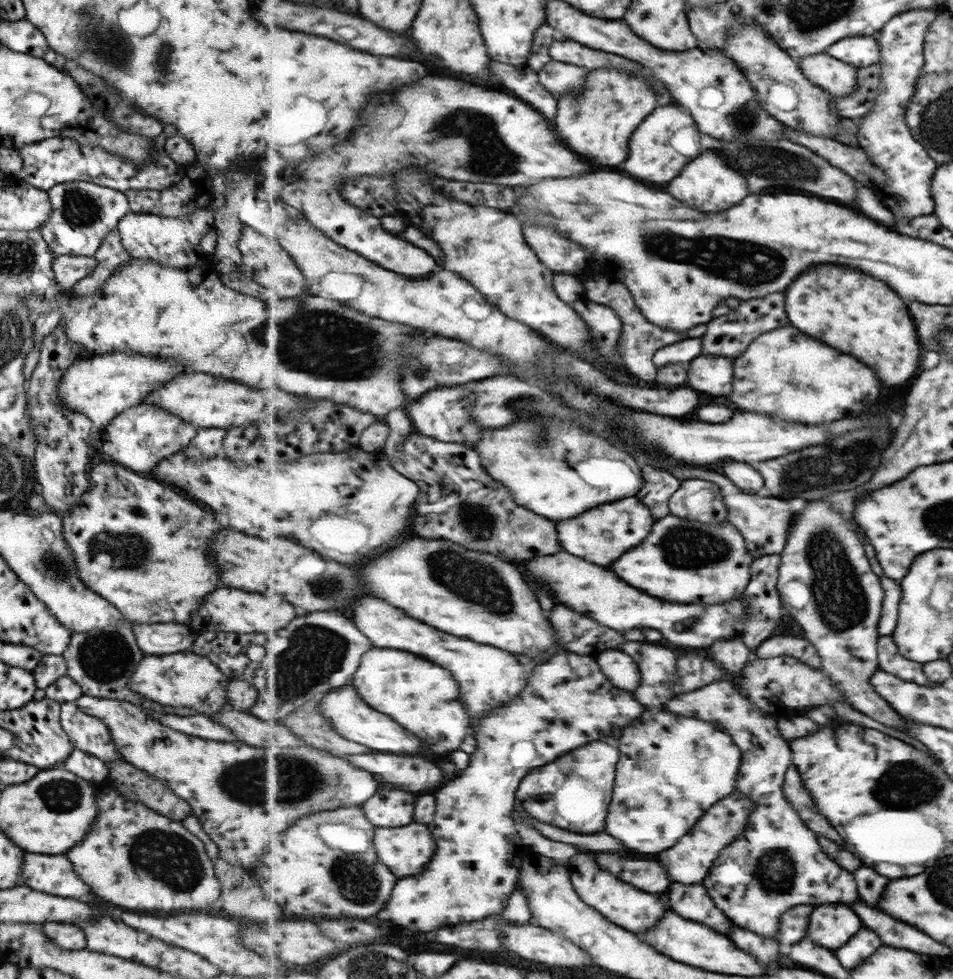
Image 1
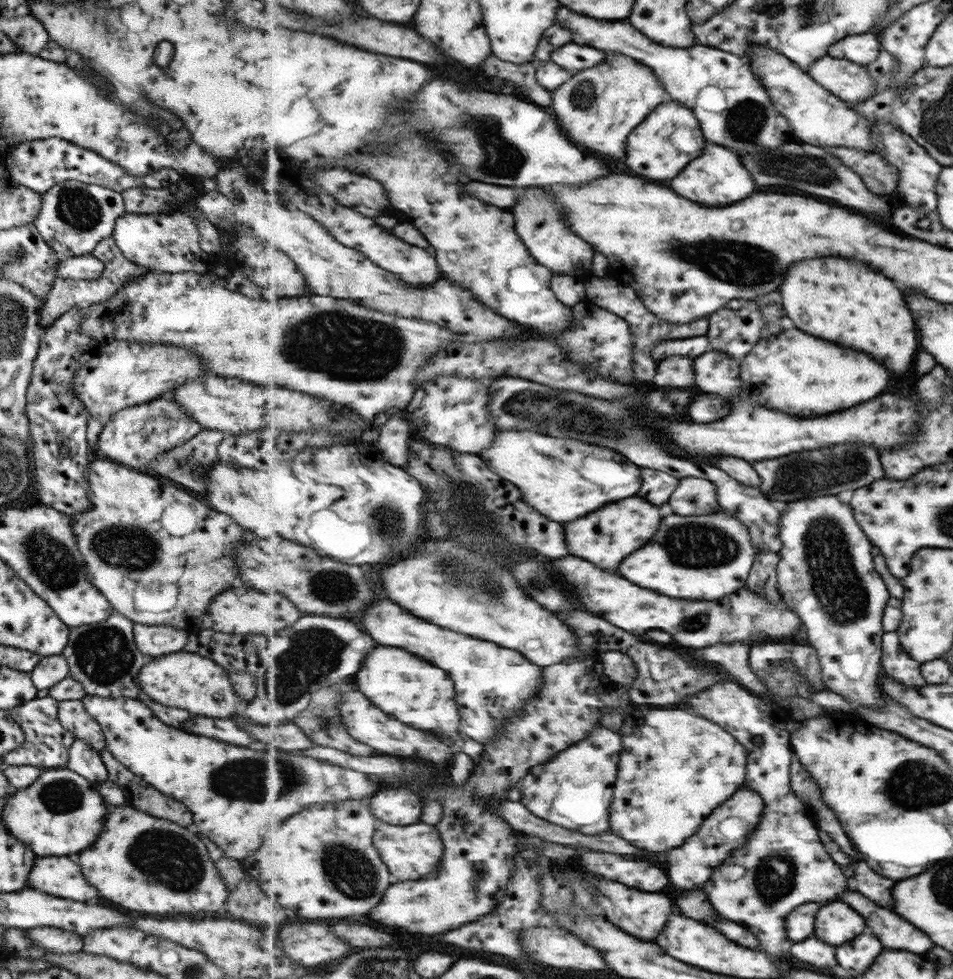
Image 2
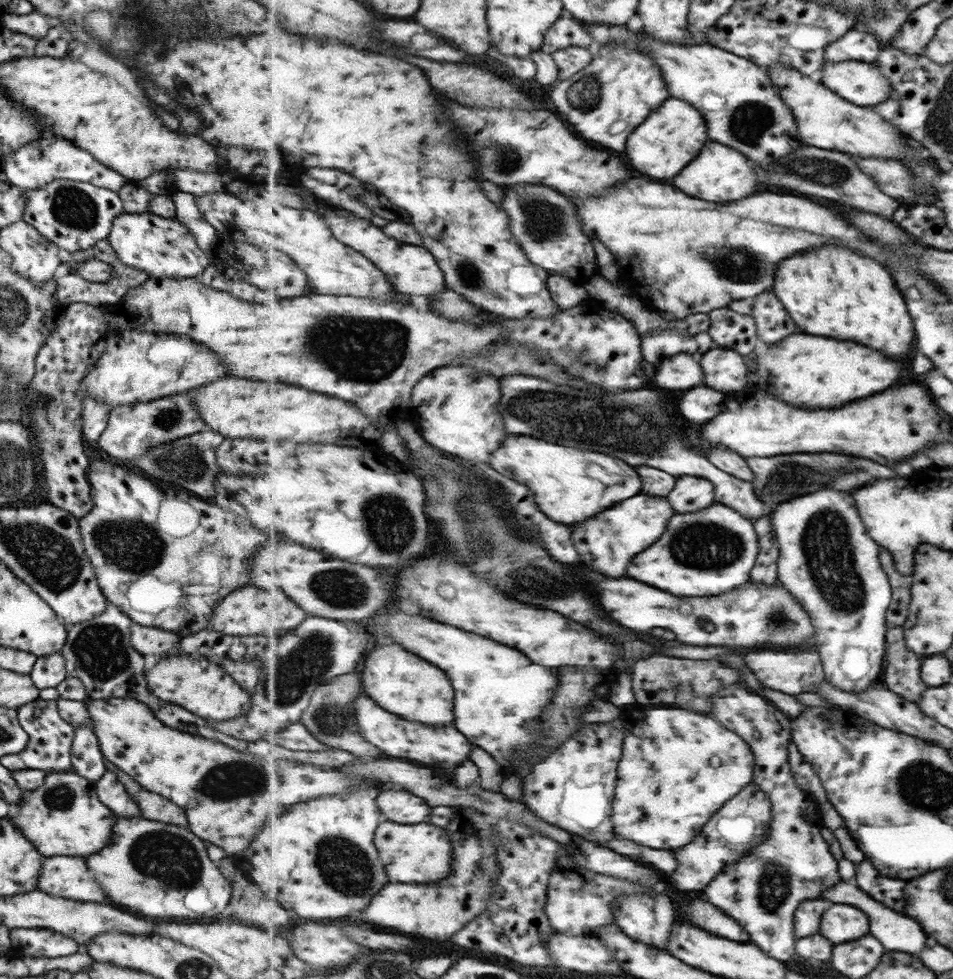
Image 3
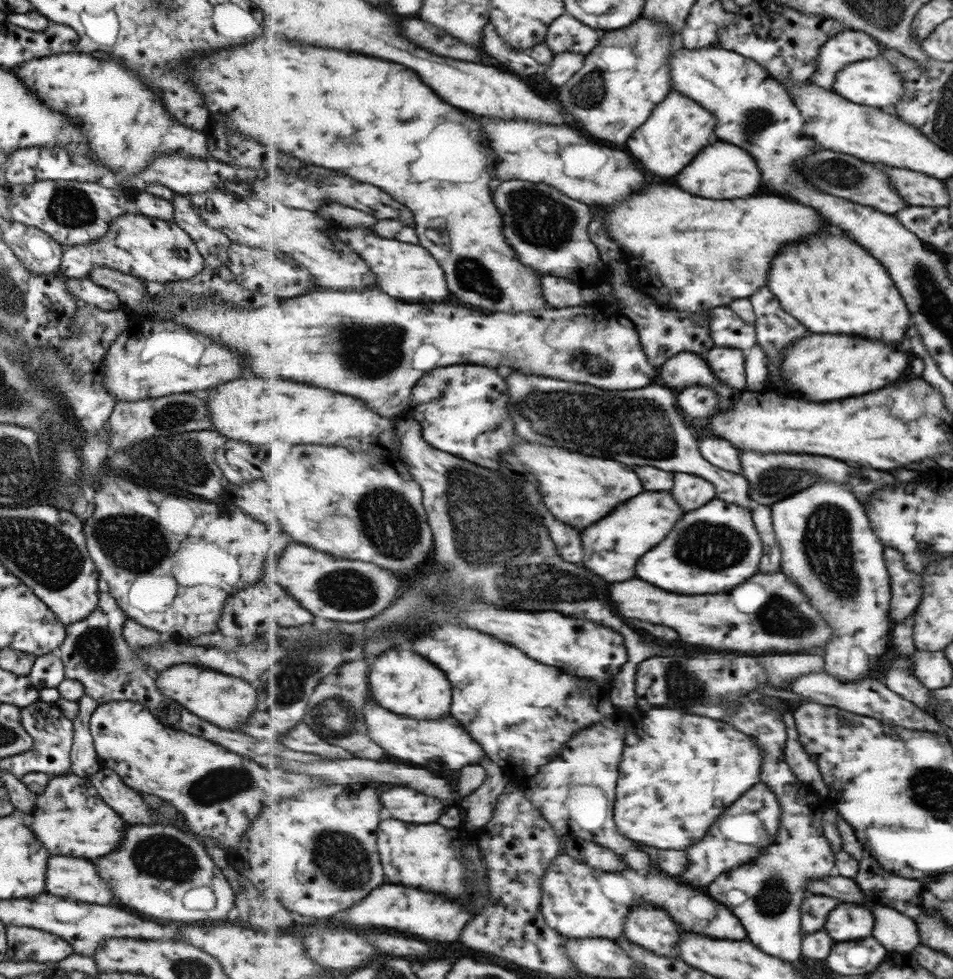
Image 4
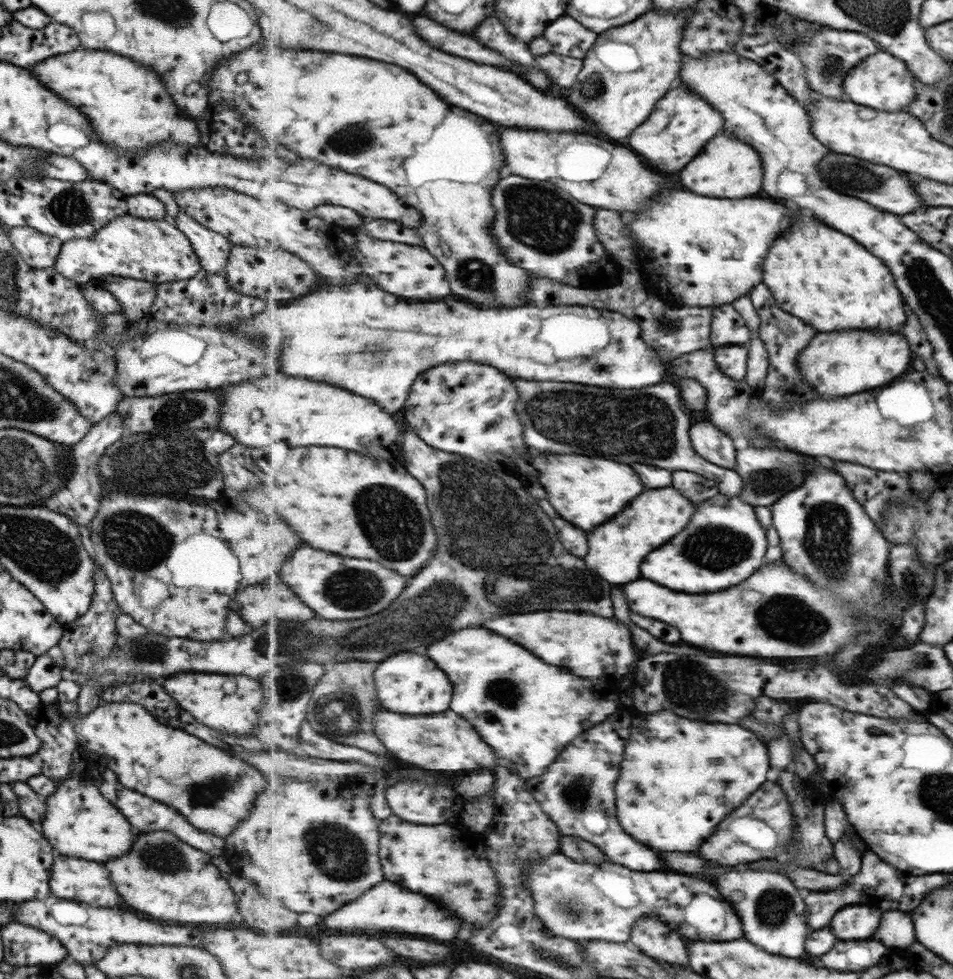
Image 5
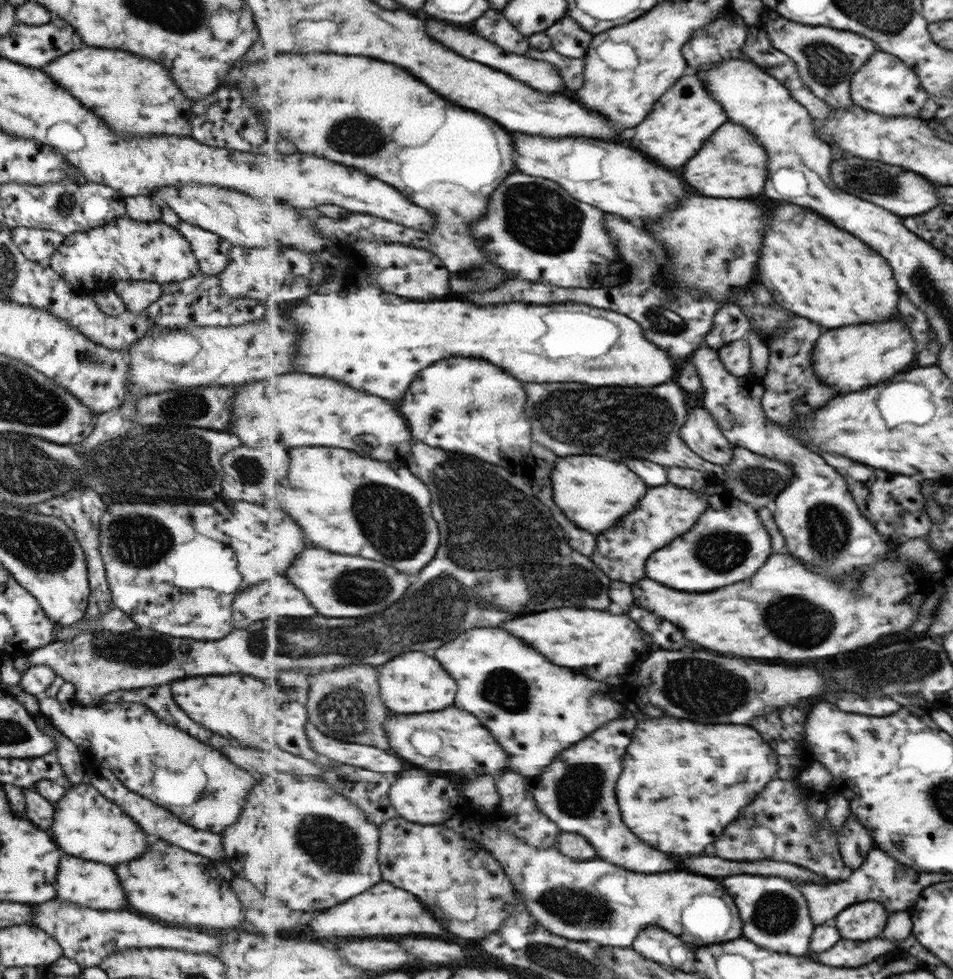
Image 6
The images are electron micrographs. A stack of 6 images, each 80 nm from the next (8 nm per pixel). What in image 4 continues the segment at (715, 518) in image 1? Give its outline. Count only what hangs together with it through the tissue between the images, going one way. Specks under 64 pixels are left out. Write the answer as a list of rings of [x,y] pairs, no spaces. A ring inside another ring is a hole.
[[[677,474],[673,496],[683,510],[693,511],[715,499],[717,491],[716,486],[705,478],[695,474]]]

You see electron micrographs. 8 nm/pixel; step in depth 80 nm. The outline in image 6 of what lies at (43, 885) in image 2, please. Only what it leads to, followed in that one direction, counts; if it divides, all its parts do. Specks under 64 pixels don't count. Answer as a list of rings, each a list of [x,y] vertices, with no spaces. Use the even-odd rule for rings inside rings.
[[[61,856],[57,874],[55,874],[55,896],[79,906],[87,906],[93,910],[119,910],[125,906],[123,890],[111,870],[111,866],[103,866],[99,862],[85,862],[73,856]]]

